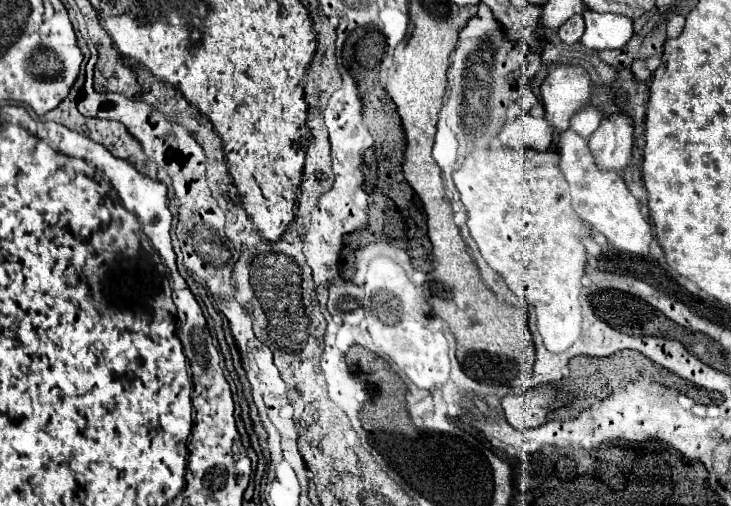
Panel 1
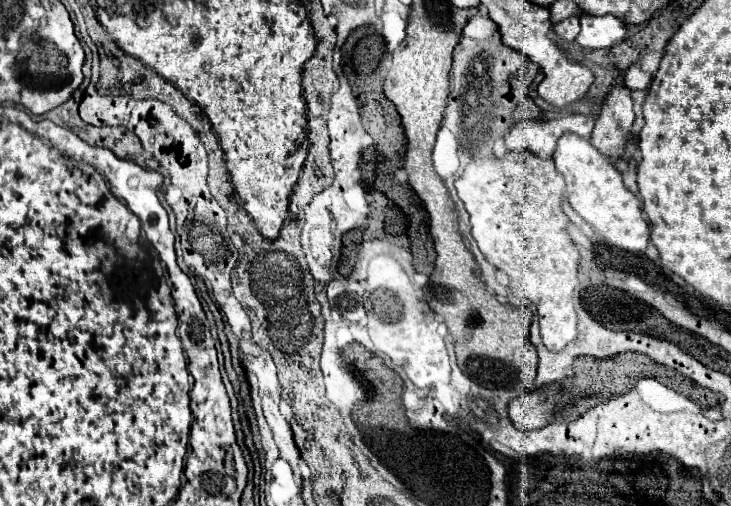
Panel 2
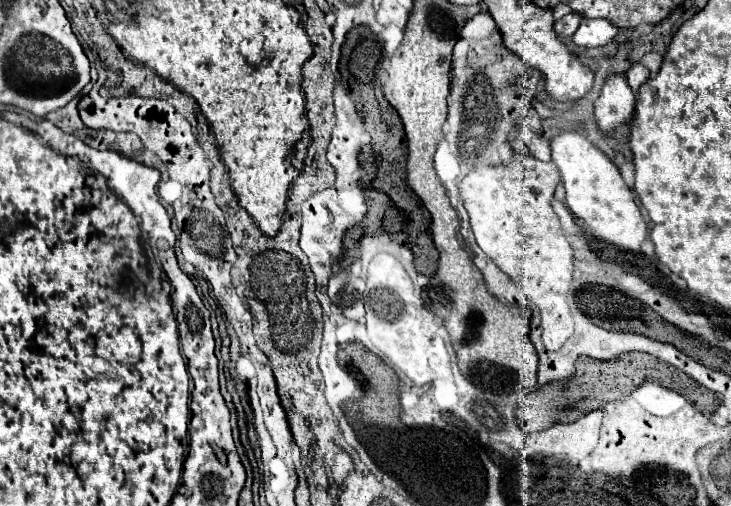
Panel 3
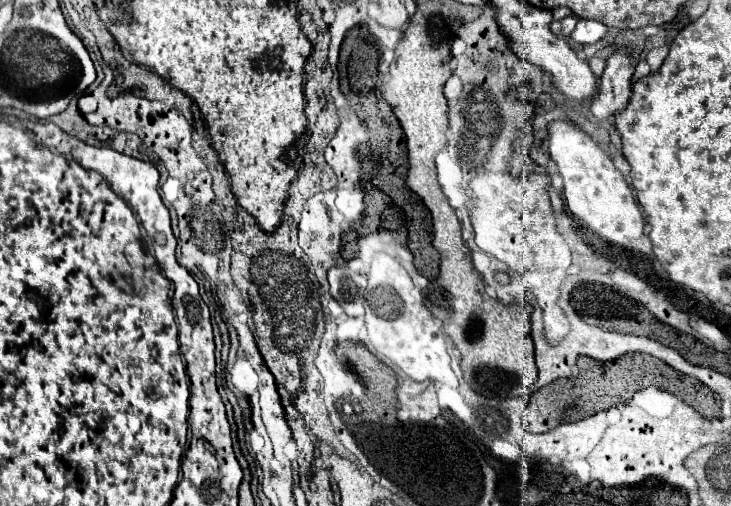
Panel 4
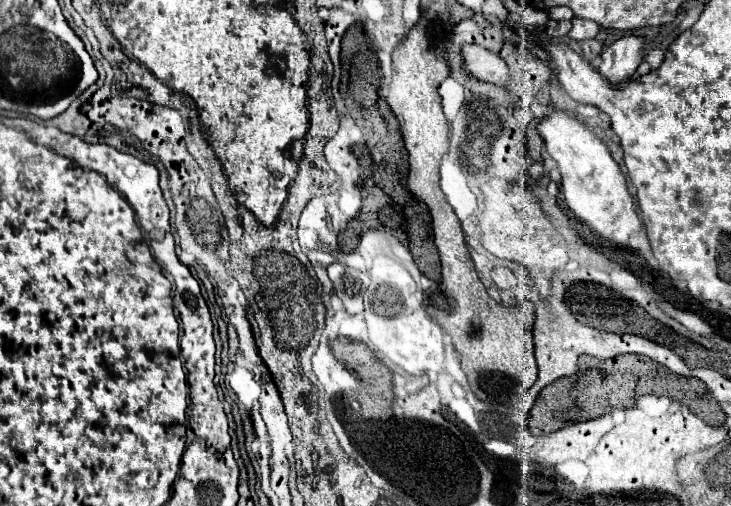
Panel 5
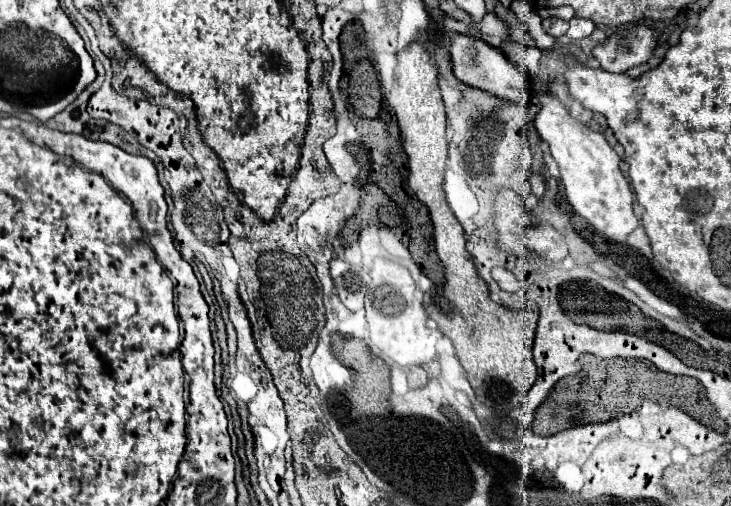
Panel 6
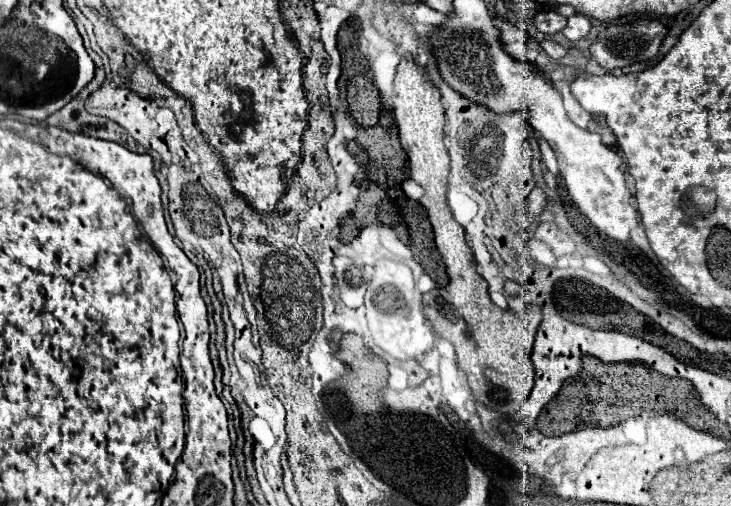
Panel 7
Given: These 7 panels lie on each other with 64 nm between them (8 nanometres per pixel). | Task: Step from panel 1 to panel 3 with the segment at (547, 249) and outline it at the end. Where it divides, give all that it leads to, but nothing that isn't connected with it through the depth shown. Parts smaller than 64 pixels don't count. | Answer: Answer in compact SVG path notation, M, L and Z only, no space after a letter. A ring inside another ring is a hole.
M518 154L508 164L500 166L478 166L474 168L462 182L460 194L464 200L464 208L470 214L470 226L476 236L476 244L506 272L522 290L530 296L532 302L540 308L542 314L542 340L548 350L558 350L574 332L574 322L566 304L564 288L570 288L572 280L572 246L564 238L560 228L560 220L552 210L554 188L560 184L560 176L554 176L552 162L538 162L532 156Z

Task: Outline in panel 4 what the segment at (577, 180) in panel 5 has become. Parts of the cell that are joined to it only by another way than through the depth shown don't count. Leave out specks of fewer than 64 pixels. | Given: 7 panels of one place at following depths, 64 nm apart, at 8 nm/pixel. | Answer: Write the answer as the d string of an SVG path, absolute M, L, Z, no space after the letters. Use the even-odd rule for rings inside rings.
M556 120L548 124L548 154L550 158L558 164L558 170L564 178L564 198L568 210L586 222L596 234L606 238L608 242L614 242L618 246L630 246L634 238L640 238L644 234L644 216L634 200L634 194L630 186L626 184L624 176L614 168L614 162L608 158L608 154L576 124L566 122L566 120Z

